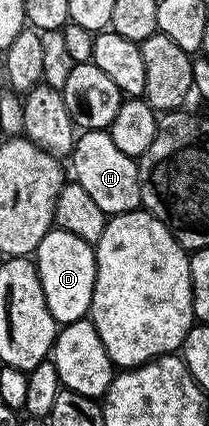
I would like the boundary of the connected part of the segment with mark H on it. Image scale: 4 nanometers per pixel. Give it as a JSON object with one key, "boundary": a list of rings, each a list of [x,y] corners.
{"boundary":[[[88,129],[80,132],[75,146],[69,154],[71,169],[75,172],[74,184],[85,187],[85,192],[93,198],[93,203],[108,215],[131,213],[142,206],[139,186],[139,167],[136,158],[125,155],[113,144],[110,132],[106,129]]]}

